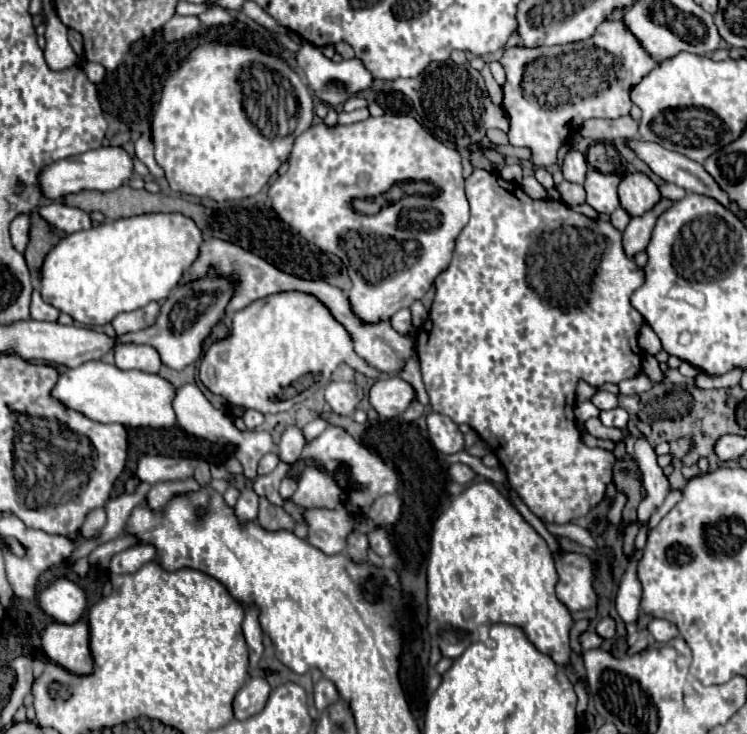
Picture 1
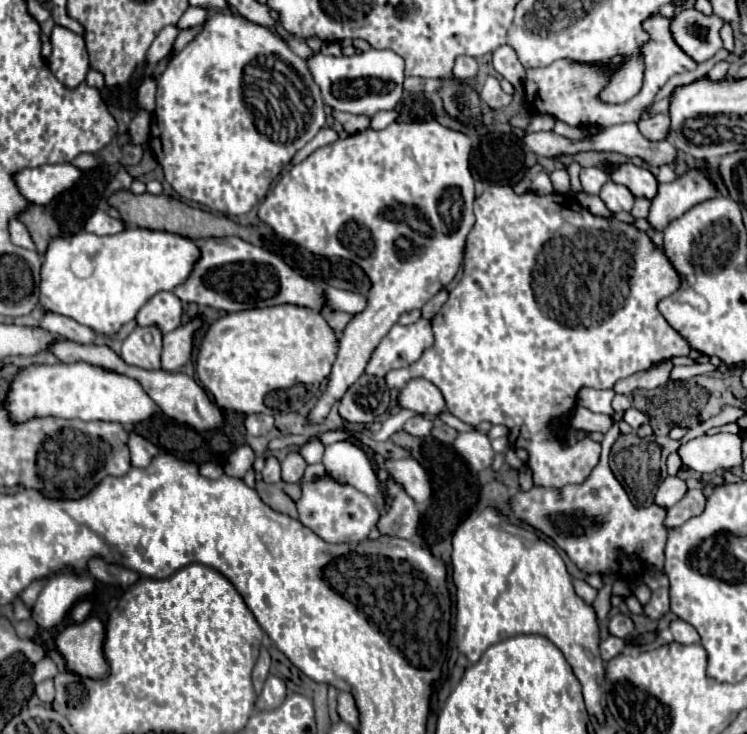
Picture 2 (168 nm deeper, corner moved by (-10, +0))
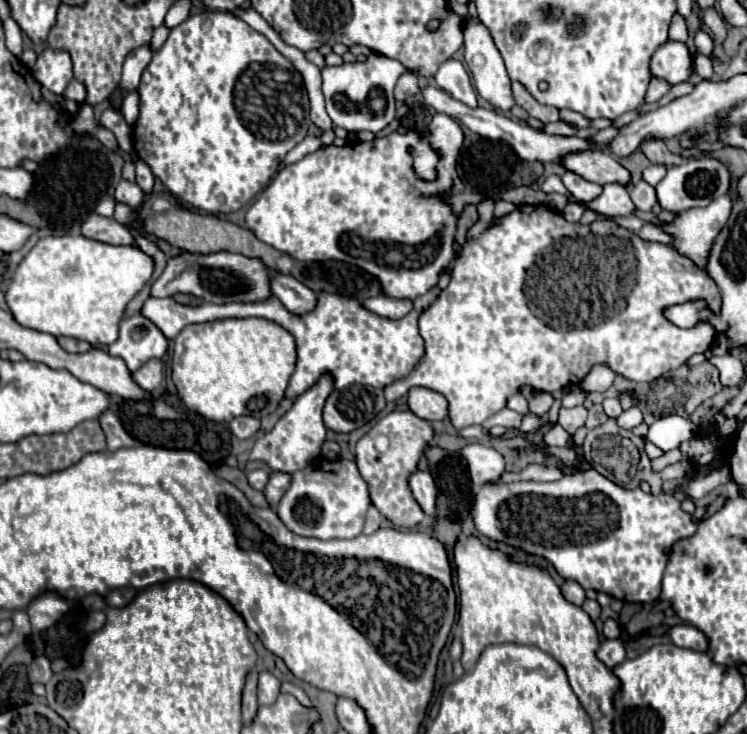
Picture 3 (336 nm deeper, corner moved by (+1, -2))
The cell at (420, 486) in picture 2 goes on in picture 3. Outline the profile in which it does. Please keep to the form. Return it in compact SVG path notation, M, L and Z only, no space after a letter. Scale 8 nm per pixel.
M414 471L408 479L410 491L416 499L416 503L422 507L422 511L426 515L434 515L436 509L436 487L434 487L434 479L428 471Z

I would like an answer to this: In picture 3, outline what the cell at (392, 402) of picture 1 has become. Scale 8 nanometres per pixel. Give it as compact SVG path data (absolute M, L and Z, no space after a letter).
M412 387L408 391L408 407L414 415L426 421L440 421L448 415L446 399L440 393L426 387Z

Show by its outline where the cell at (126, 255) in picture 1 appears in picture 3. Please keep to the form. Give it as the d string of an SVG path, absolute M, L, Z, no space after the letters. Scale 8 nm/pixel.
M50 235L38 239L18 263L6 291L14 319L30 329L88 341L92 347L118 339L118 325L126 305L140 293L154 273L154 259L140 247L96 243L82 235Z

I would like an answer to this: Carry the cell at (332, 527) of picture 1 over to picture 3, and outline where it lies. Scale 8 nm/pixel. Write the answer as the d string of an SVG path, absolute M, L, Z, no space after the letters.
M322 457L314 459L308 467L292 473L292 485L280 499L276 513L284 525L302 537L316 539L354 539L362 533L364 515L370 505L370 495L366 481L360 477L358 467L350 459L326 461Z

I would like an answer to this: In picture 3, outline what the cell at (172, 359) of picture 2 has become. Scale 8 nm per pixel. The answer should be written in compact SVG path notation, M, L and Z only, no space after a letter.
M150 359L148 363L144 363L136 373L134 373L134 381L148 393L156 391L162 385L164 379L164 363L162 359Z

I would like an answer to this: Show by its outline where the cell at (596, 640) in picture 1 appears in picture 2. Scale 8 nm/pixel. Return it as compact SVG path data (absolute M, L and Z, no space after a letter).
M607 637L605 641L601 641L601 657L603 661L611 661L613 657L617 657L625 647L625 641L619 637Z

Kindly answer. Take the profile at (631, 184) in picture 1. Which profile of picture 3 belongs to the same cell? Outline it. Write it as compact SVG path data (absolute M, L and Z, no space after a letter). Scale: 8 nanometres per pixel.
M584 151L584 153L566 155L562 159L562 165L568 171L574 171L598 185L620 183L626 187L630 183L630 171L622 167L610 153L604 151Z

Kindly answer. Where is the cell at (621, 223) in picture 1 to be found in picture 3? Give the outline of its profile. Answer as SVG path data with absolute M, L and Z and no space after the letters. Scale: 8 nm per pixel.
M638 181L632 189L630 189L630 197L632 197L632 203L638 211L644 211L648 213L654 205L656 205L656 191L654 187L650 187L646 181Z

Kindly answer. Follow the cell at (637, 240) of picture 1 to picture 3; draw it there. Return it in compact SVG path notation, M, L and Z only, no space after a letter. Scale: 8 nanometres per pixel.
M690 159L682 165L668 167L666 177L656 185L656 197L664 211L680 213L692 207L706 207L712 199L726 195L730 187L728 169L716 159Z

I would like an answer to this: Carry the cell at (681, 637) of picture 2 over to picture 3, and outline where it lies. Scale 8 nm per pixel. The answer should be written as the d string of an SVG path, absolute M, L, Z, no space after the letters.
M674 625L670 629L670 639L676 647L688 647L694 651L706 651L708 647L704 633L692 625Z

